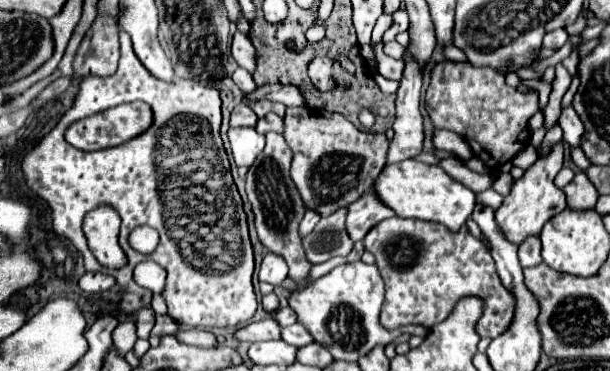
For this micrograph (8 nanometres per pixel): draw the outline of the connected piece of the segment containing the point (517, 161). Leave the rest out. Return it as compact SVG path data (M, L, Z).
M528 145L528 149L524 149L522 153L518 153L518 155L512 159L512 163L514 163L516 167L528 169L536 159L538 159L538 151L536 151L536 147L534 147L534 145Z

